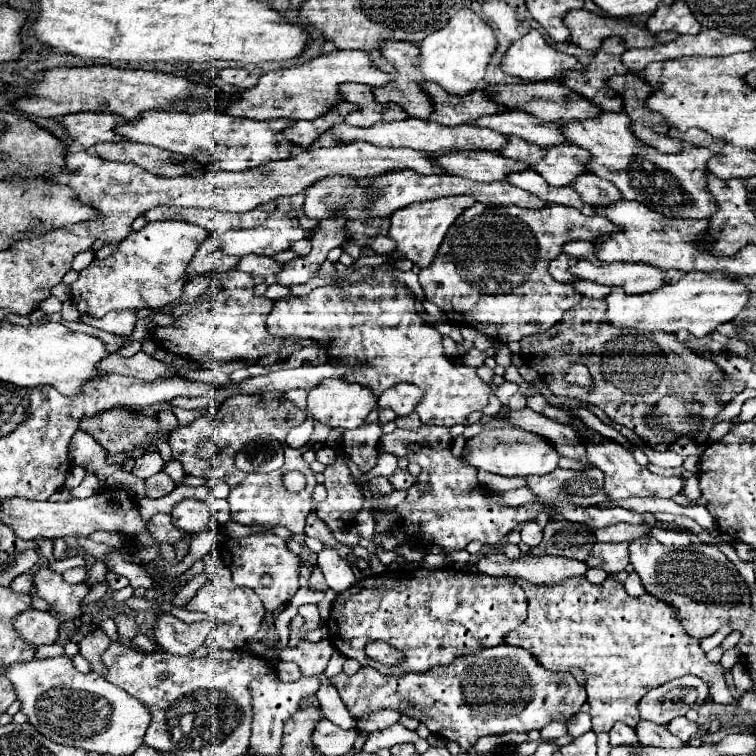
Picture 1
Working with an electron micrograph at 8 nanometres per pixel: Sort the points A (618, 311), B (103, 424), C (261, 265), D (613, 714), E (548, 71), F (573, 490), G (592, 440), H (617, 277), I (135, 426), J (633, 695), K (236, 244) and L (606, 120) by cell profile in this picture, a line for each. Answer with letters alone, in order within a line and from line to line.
A
B I
C
D J
E
F
G
H
K
L

